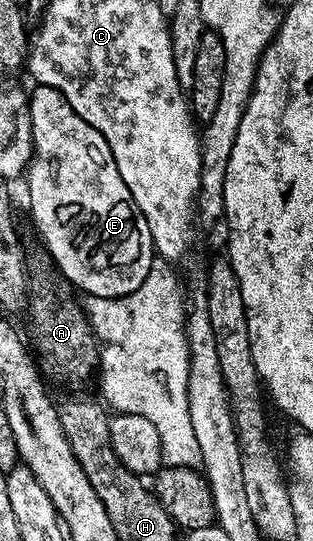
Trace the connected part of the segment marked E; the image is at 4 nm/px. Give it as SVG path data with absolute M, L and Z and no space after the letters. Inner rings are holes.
M36 86L29 95L31 105L31 132L34 152L25 172L27 199L31 202L31 219L47 246L53 262L59 271L87 297L120 299L133 293L149 277L151 264L156 262L157 252L149 225L129 193L129 185L121 181L117 173L117 161L109 149L109 141L89 125L72 109L69 101L57 89Z

